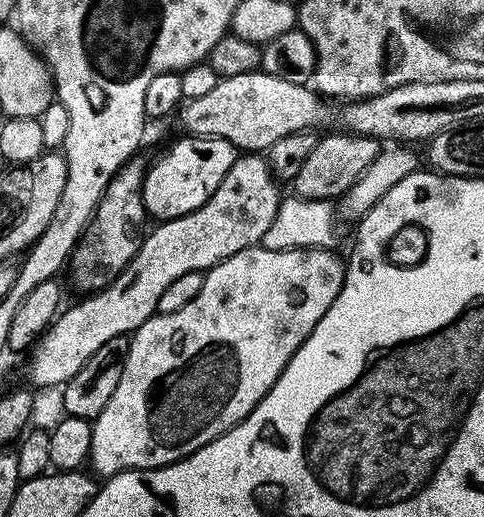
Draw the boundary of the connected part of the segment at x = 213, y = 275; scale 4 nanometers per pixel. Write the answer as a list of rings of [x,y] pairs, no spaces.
[[[263,247],[244,248],[239,254],[219,262],[213,268],[205,272],[203,290],[183,306],[183,310],[174,312],[162,312],[154,314],[143,326],[139,326],[132,333],[129,341],[129,353],[127,362],[123,366],[123,378],[119,378],[119,386],[115,386],[115,394],[111,394],[111,402],[103,406],[103,414],[92,421],[93,437],[91,438],[91,450],[89,451],[88,463],[93,464],[92,471],[98,477],[108,478],[120,472],[129,472],[133,468],[162,468],[168,464],[174,464],[189,456],[195,450],[207,446],[215,438],[219,438],[227,430],[231,430],[240,420],[247,418],[251,410],[272,390],[274,382],[283,374],[287,362],[303,346],[303,342],[315,330],[319,318],[331,310],[335,298],[341,293],[341,287],[345,281],[345,264],[336,256],[336,251],[327,248],[292,248],[276,252]]]

